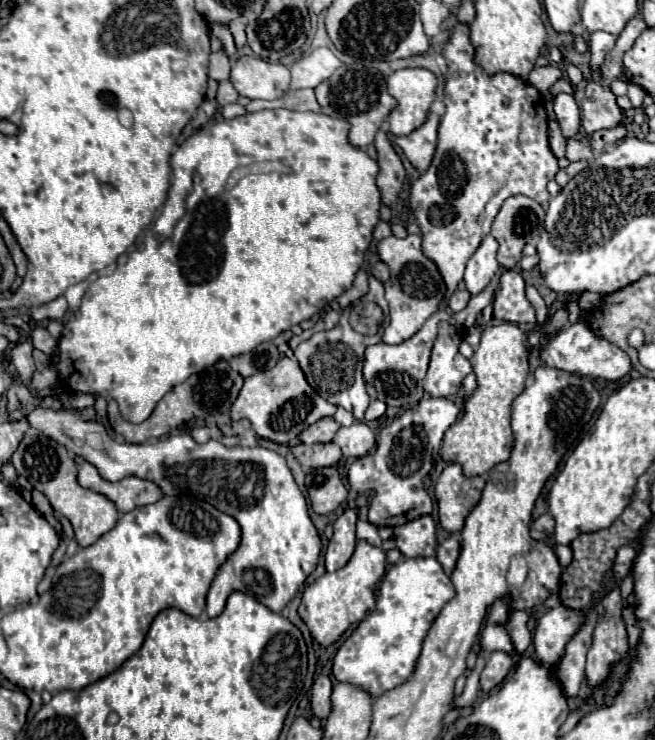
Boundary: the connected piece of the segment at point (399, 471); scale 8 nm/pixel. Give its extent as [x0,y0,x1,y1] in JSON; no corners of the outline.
[347,397,459,527]

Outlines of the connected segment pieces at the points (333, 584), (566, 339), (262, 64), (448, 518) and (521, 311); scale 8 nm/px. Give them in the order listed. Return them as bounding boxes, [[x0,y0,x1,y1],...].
[[299,541,387,645],[541,323,631,381],[231,57,289,99],[435,463,485,533],[493,271,535,325]]

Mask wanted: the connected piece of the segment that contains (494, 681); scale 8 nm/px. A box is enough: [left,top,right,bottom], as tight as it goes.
[481,651,513,693]

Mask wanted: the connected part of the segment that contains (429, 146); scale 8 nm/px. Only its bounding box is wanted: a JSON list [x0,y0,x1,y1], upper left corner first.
[395,111,439,173]

